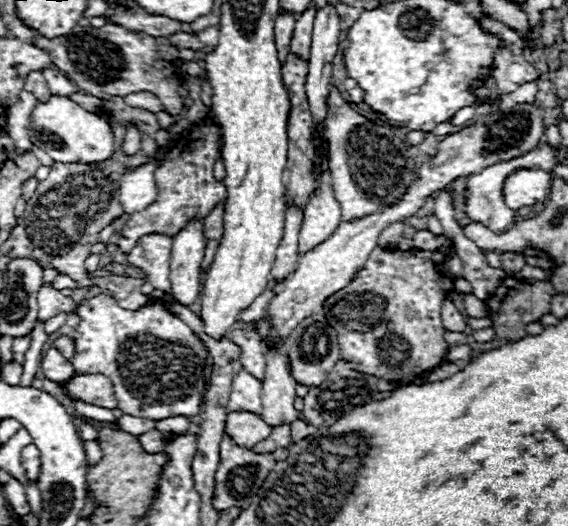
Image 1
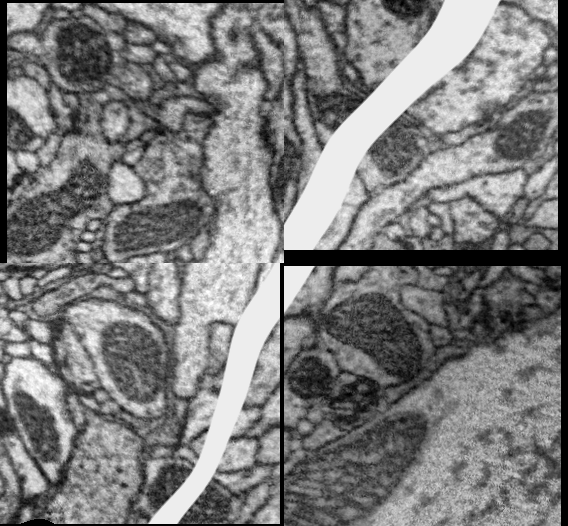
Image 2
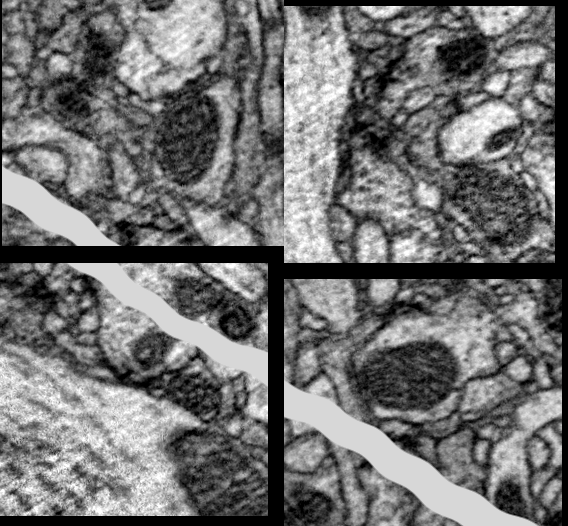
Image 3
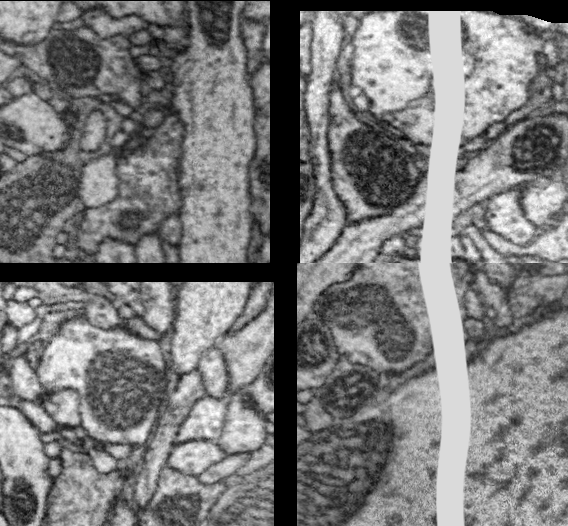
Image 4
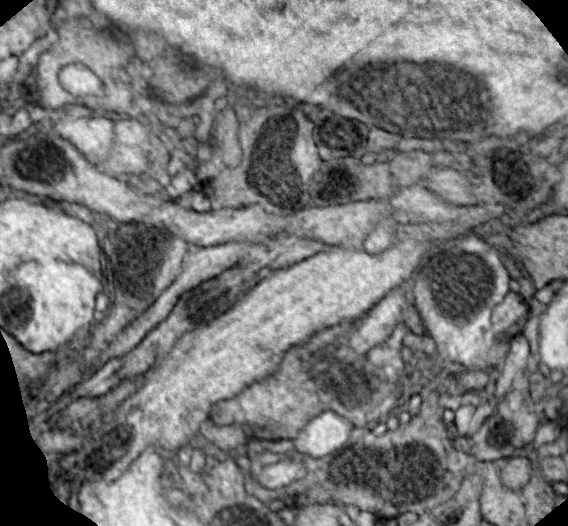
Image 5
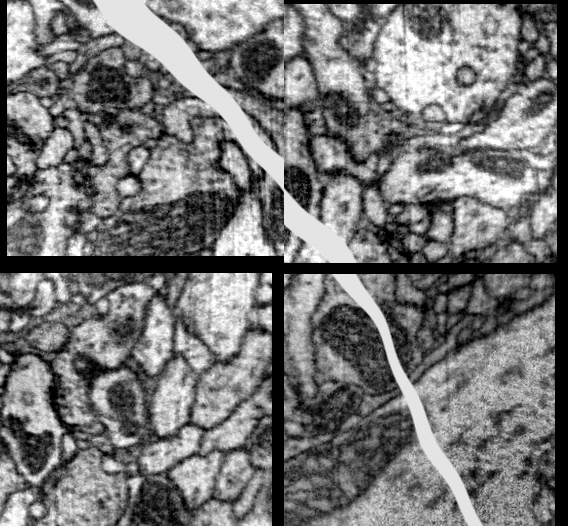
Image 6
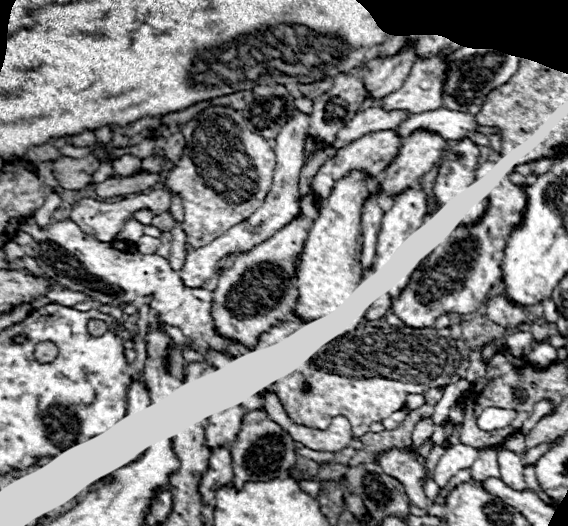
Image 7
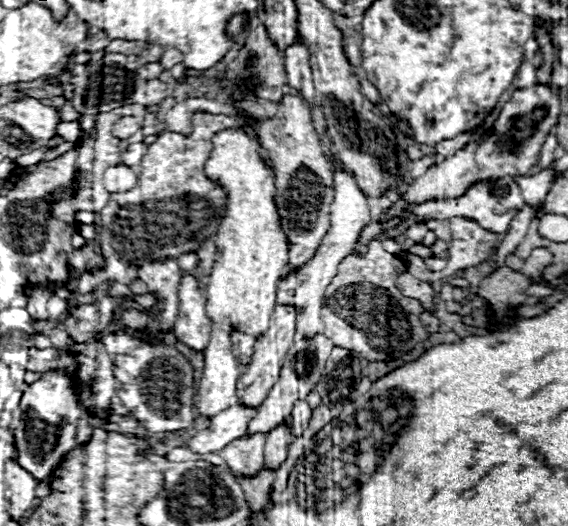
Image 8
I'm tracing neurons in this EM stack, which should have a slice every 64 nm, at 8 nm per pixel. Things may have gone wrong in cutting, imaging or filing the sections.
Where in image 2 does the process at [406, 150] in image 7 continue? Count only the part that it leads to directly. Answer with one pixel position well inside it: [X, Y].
[246, 236]

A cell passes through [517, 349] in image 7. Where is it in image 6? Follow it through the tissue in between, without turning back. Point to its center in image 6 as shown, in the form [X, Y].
[20, 317]

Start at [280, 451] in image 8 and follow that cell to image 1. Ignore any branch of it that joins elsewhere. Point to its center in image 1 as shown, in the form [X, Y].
[278, 398]

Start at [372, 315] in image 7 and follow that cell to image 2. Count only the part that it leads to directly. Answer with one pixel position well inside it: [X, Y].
[199, 246]

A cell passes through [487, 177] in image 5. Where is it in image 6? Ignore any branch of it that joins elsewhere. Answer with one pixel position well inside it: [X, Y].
[157, 513]

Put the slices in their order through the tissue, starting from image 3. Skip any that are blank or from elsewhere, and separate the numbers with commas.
3, 1, 4, 5, 2, 8, 6, 7

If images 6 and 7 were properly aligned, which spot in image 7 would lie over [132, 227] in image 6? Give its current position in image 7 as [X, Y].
[421, 368]

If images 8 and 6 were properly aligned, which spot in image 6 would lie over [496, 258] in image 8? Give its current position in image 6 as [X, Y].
[508, 234]

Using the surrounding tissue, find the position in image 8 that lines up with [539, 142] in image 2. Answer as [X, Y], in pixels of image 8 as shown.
[532, 147]

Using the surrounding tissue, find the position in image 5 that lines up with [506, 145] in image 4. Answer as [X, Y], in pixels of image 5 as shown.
[60, 189]

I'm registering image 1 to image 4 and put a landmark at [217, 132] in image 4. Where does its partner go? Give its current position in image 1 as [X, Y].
[252, 133]

